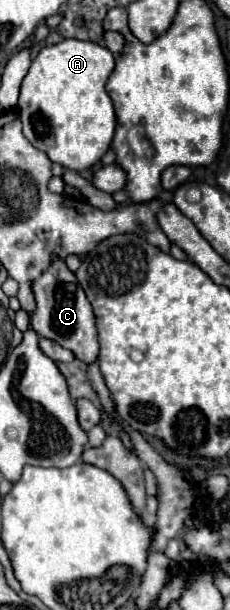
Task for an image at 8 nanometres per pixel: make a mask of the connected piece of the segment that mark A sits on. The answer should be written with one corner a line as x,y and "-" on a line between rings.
77,38
63,40
53,46
43,46
37,54
37,58
31,62
31,68
27,76
21,82
21,94
19,94
19,116
23,122
23,134
25,138
39,150
43,150
49,160
71,168
71,170
87,170
93,164
97,164
103,154
109,150
113,132
115,132
115,110
113,102
109,100
109,94
105,90
107,78
115,66
113,54
97,44
97,42
85,42

